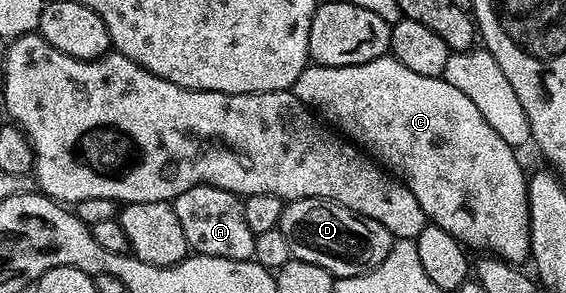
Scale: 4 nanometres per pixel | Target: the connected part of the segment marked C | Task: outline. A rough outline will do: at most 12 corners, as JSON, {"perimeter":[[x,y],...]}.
{"perimeter":[[392,56],[292,94],[411,188],[426,219],[530,257],[518,151]]}

